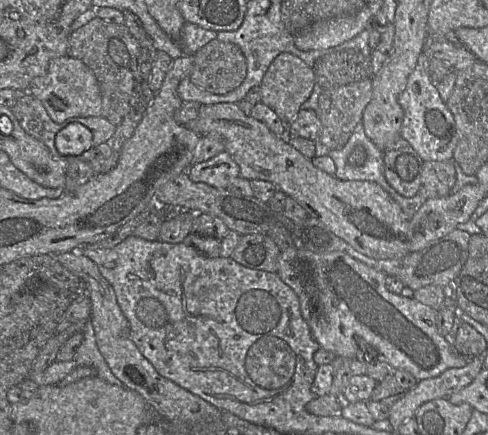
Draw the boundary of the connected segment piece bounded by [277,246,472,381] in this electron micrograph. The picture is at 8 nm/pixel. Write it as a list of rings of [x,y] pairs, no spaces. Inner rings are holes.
[[[292,246],[281,251],[277,273],[298,296],[301,314],[309,325],[313,338],[321,348],[332,352],[337,357],[356,359],[357,339],[363,339],[371,346],[369,350],[362,350],[366,359],[380,357],[392,371],[407,371],[418,381],[437,377],[450,368],[464,367],[472,358],[457,353],[446,341],[446,338],[438,333],[436,310],[414,298],[390,292],[385,284],[387,276],[385,273],[366,265],[345,252],[315,253]]]

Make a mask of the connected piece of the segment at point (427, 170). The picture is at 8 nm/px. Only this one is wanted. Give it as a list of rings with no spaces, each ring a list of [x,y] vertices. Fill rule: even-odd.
[[[454,160],[424,161],[419,194],[425,199],[447,196],[456,182]]]

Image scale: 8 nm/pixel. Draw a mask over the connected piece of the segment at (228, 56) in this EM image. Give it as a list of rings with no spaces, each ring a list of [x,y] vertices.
[[[212,39],[193,54],[193,68],[189,75],[197,87],[223,95],[239,87],[247,74],[247,62],[235,44]]]

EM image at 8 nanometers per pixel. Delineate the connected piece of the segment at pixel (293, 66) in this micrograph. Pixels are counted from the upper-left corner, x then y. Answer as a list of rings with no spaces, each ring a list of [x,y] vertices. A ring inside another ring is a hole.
[[[283,52],[271,62],[262,79],[261,102],[275,111],[284,124],[289,124],[310,97],[315,83],[315,74],[311,67],[293,54]]]

